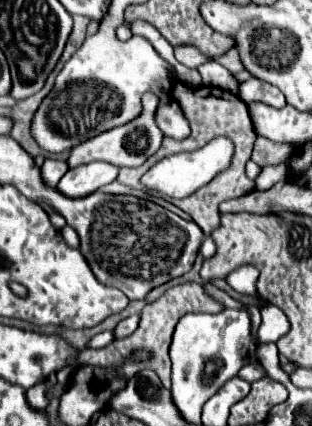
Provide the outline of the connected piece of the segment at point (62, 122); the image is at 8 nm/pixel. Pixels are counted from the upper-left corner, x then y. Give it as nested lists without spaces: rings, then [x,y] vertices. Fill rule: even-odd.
[[[110,20],[102,22],[100,30],[86,38],[80,50],[76,50],[74,56],[66,62],[58,78],[60,82],[56,82],[52,92],[44,98],[31,124],[33,138],[46,152],[64,152],[78,146],[78,142],[84,142],[84,138],[94,138],[94,134],[100,134],[102,130],[112,130],[114,126],[130,122],[130,118],[138,116],[140,98],[146,92],[152,92],[160,98],[160,106],[155,114],[160,130],[174,140],[184,140],[190,136],[188,120],[184,118],[180,106],[170,98],[170,90],[176,82],[174,68],[142,36],[132,36],[128,42],[118,42],[114,38],[114,26]],[[48,114],[52,114],[52,120],[48,119]],[[56,128],[76,130],[56,132]]]

